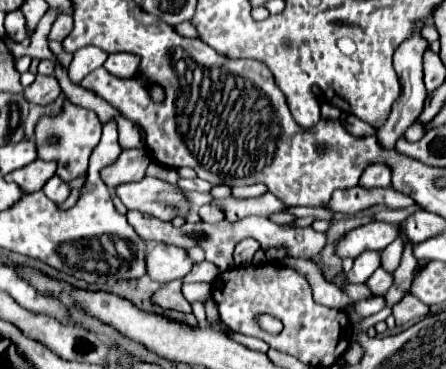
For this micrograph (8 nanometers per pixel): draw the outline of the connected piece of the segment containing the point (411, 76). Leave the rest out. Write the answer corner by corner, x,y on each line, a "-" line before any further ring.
416,30
416,34
412,38
408,38
408,42
404,42
404,46
400,46
400,50
396,50
396,54
394,54
394,70
400,78
402,94
396,98
392,112
390,112
388,120
384,122
384,126
376,132
378,138
380,138
380,146
384,146
388,150
394,148
396,138
400,138
400,134
404,134
406,128
410,124
414,124
424,110
424,100
426,100
428,94
426,94
426,88
424,88
424,82
422,82
422,54
424,54
426,46
428,46
428,42
420,36
420,30

